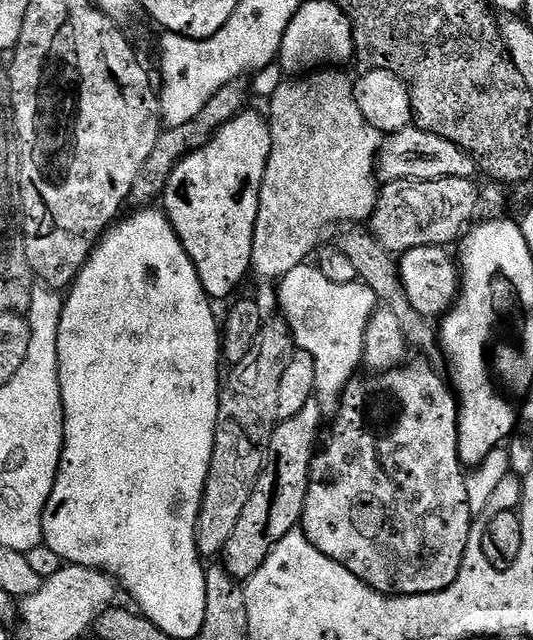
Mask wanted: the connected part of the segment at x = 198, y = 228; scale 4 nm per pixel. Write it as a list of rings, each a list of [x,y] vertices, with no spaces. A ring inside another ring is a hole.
[[[246,109],[239,117],[223,125],[206,147],[186,155],[165,186],[163,210],[169,216],[169,223],[175,229],[187,257],[195,265],[199,281],[210,300],[227,298],[244,281],[245,274],[250,274],[255,221],[259,217],[259,193],[272,148],[268,118],[262,112],[260,115],[257,111]]]

